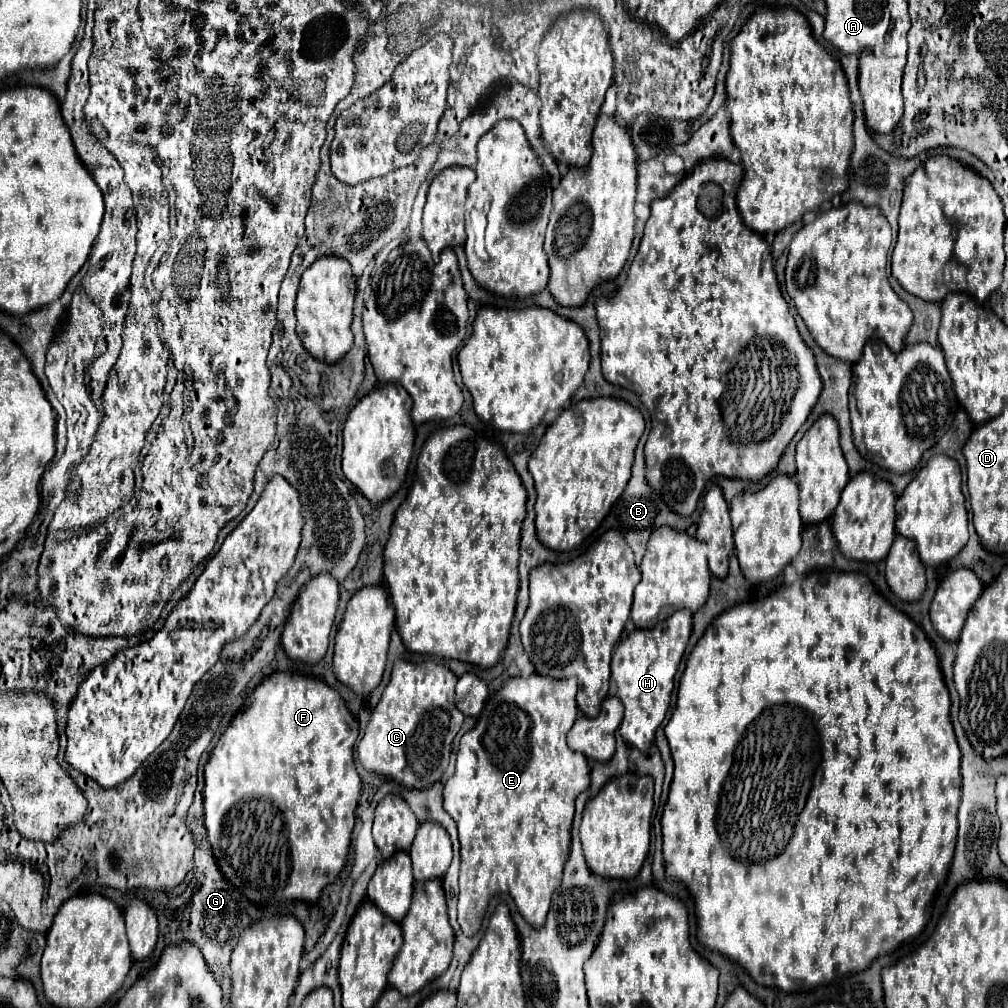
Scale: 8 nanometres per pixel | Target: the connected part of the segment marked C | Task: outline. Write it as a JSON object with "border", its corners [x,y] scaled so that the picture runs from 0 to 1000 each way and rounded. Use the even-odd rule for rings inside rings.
{"border":[[[400,654],[392,656],[388,676],[382,682],[376,699],[368,707],[360,733],[354,739],[354,751],[358,759],[364,765],[382,769],[390,773],[392,777],[406,781],[406,783],[424,783],[430,777],[434,777],[445,759],[449,733],[455,727],[459,713],[461,713],[459,707],[451,703],[451,680],[453,680],[453,672],[441,660],[436,660],[430,656],[420,656],[416,660],[400,656]]]}

